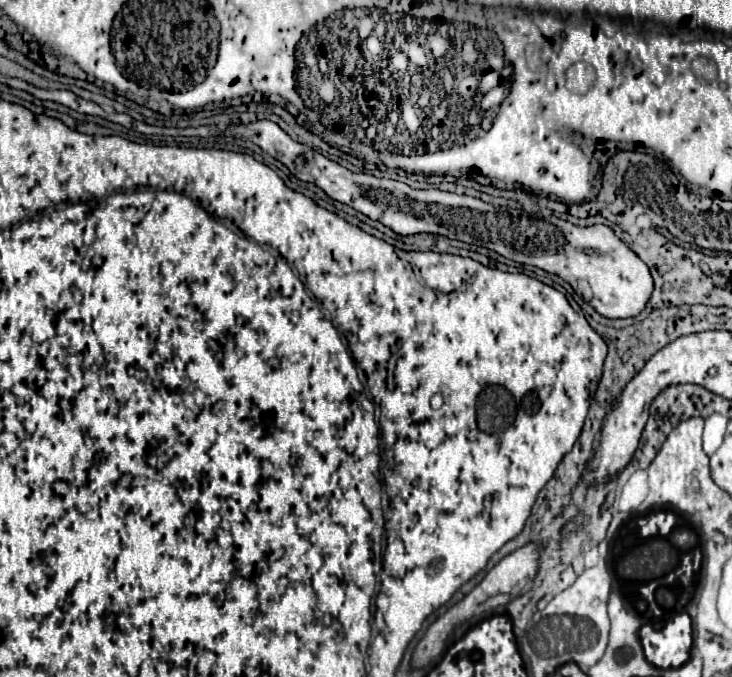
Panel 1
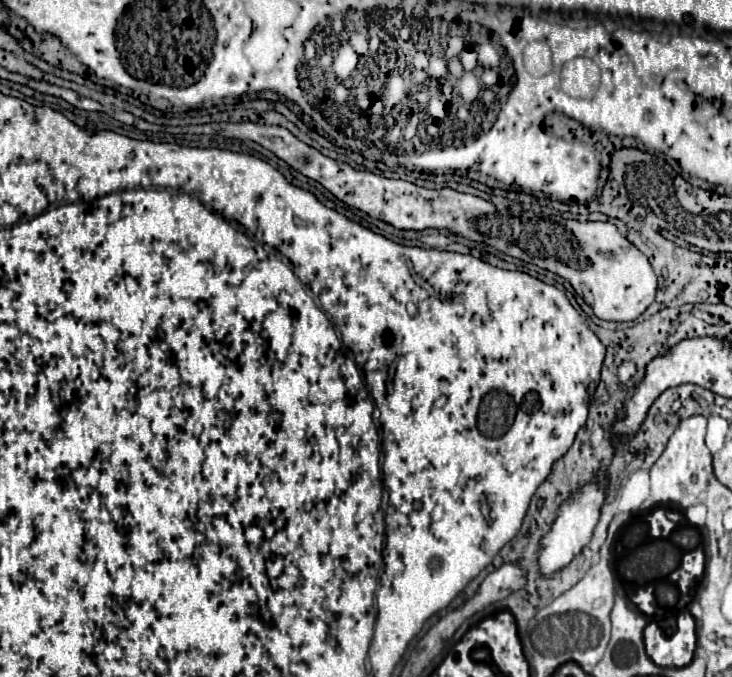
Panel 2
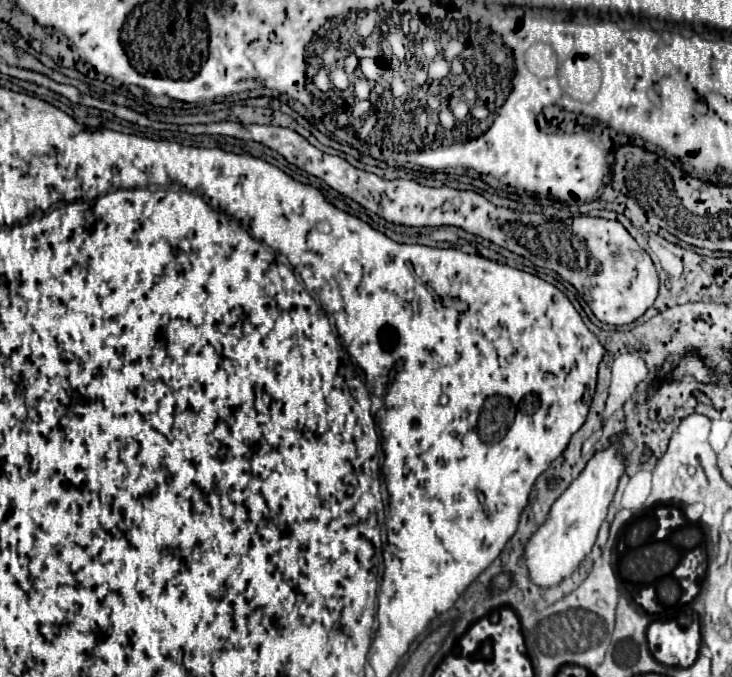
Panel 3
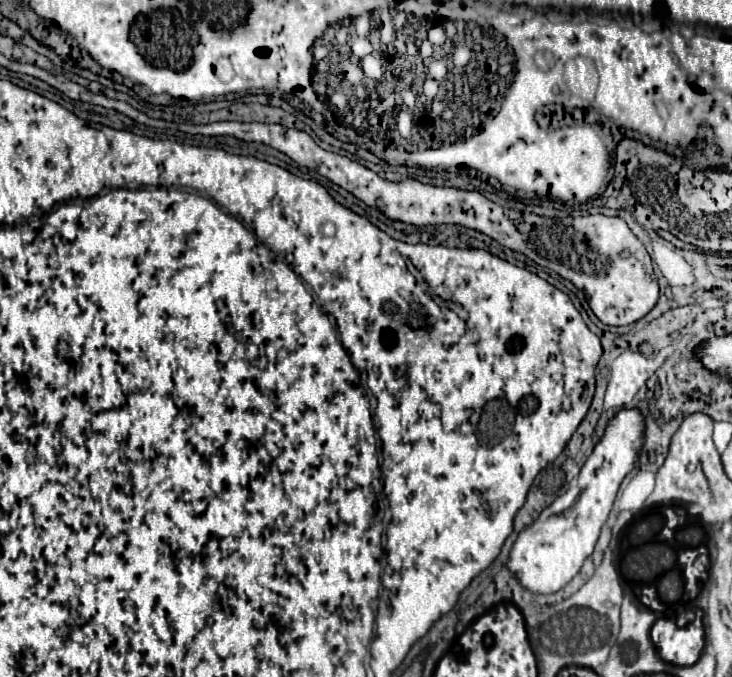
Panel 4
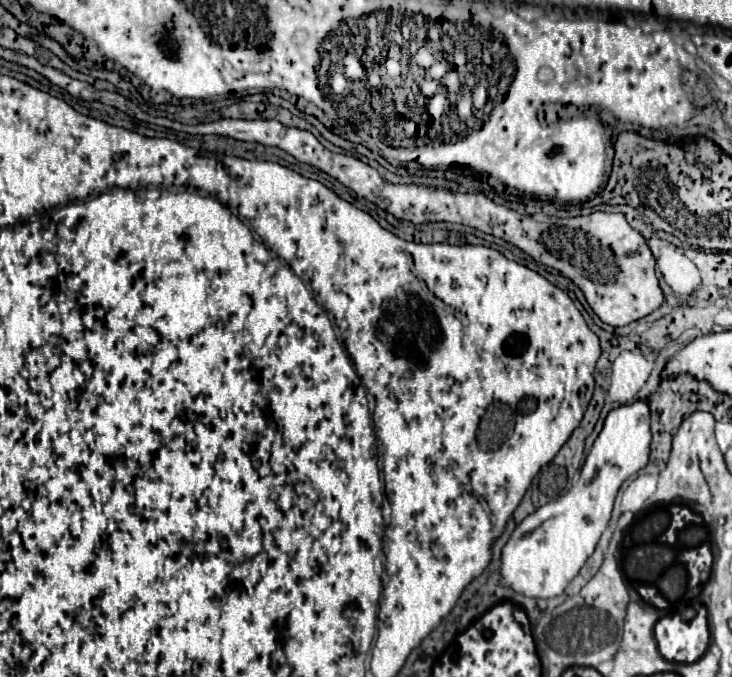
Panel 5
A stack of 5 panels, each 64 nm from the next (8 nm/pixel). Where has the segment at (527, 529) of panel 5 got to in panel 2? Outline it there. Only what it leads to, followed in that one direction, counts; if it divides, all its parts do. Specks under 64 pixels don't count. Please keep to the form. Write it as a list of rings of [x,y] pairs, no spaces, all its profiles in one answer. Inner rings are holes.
[[[586,484],[578,494],[574,494],[568,502],[560,506],[560,514],[552,524],[550,532],[542,540],[542,554],[540,554],[540,568],[544,576],[550,576],[564,568],[576,554],[582,552],[584,544],[590,540],[592,530],[600,516],[600,506],[604,502],[604,486],[602,484]]]

